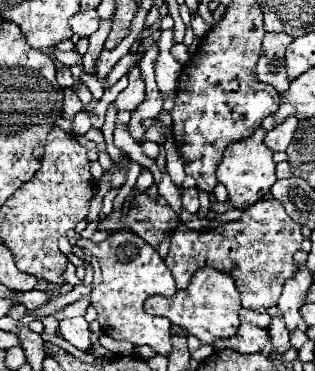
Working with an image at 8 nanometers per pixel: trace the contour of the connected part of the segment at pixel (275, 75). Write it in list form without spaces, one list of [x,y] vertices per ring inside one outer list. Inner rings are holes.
[[[269,32],[263,40],[263,50],[257,62],[255,76],[261,82],[271,84],[277,92],[287,90],[289,78],[285,68],[285,50],[293,42],[293,38],[287,32]]]

